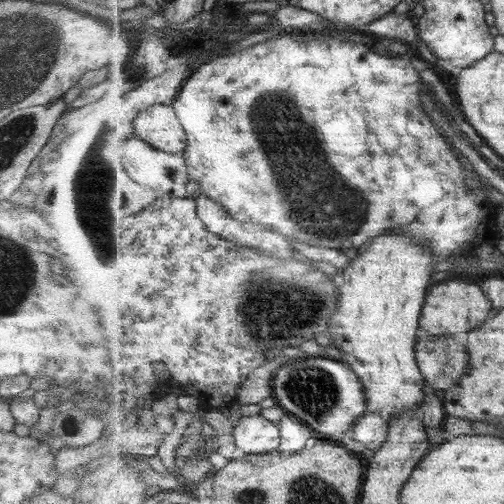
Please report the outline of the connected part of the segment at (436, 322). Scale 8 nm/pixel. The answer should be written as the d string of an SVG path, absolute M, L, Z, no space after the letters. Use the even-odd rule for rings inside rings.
M442 280L433 284L426 295L420 320L420 332L432 336L460 336L476 330L490 319L495 308L488 293L481 286L463 280Z

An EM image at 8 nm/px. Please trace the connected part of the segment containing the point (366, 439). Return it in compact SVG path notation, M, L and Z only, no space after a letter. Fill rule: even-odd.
M365 413L352 428L350 435L362 442L367 450L377 452L388 439L390 421L383 420L379 413Z

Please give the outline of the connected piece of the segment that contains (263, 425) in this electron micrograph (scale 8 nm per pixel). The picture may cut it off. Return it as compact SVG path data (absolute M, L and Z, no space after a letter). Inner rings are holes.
M261 415L241 417L231 434L235 446L246 455L277 452L281 444L279 425Z

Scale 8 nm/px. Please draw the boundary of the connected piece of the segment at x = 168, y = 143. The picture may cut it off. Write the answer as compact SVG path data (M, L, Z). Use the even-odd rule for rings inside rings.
M151 105L134 118L134 137L173 154L181 154L188 147L188 136L174 108Z

